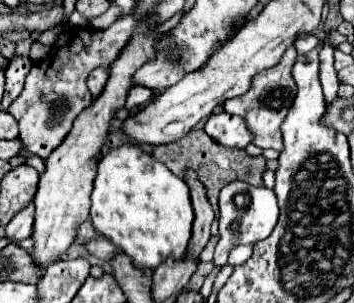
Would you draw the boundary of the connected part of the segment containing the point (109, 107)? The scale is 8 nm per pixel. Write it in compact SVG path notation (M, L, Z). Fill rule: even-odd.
M157 25L135 31L133 41L113 61L109 81L107 81L103 93L85 111L79 113L69 135L47 157L47 171L41 175L39 189L33 199L35 221L33 221L33 235L31 235L31 239L33 239L31 259L41 269L61 261L61 255L73 243L75 225L79 225L81 221L85 221L89 217L89 197L91 197L91 189L93 189L95 169L97 169L93 159L101 153L113 113L125 105L127 91L133 87L133 81L131 81L133 71L137 71L149 57L153 57L153 41L157 41Z

